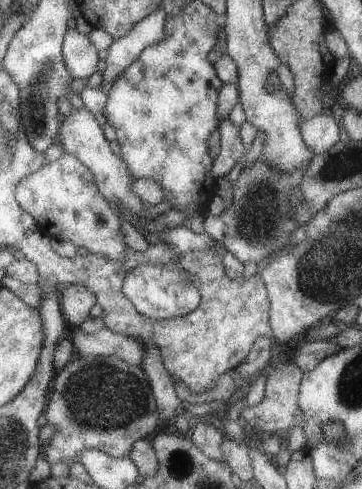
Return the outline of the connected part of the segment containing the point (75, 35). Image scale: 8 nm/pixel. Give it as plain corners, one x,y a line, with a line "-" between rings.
69,29
62,44
62,59
72,78
88,78
99,66
99,51
90,41
88,35
83,35
75,29

